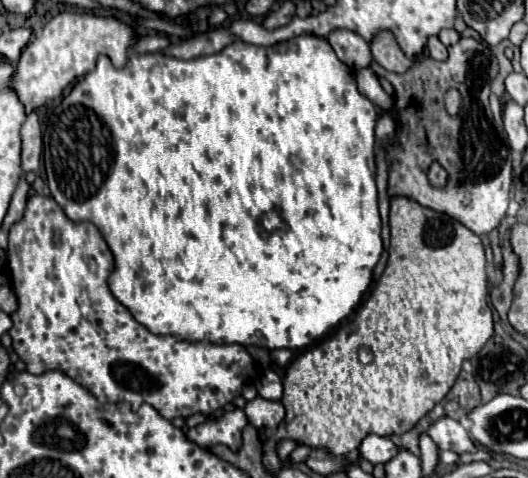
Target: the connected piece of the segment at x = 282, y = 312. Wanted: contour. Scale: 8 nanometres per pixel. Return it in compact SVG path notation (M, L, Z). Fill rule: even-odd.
M302 34L300 37L294 37L290 41L284 43L276 43L272 47L256 47L250 43L242 43L236 41L232 45L228 45L226 49L222 49L216 55L204 55L204 57L196 57L196 59L178 59L178 57L168 57L168 55L160 55L160 53L132 53L128 63L120 69L116 69L108 57L100 55L96 61L96 69L90 71L82 81L78 81L74 85L74 89L70 91L68 97L62 99L62 103L54 109L46 133L44 133L44 167L46 167L46 175L48 175L48 187L52 197L56 199L56 203L64 209L64 213L68 215L68 219L72 221L90 221L94 223L102 237L106 239L112 255L114 255L114 271L110 273L108 279L108 287L112 291L112 295L134 315L136 321L140 321L144 327L148 327L152 333L176 333L184 339L192 339L192 341L212 341L212 343L238 343L238 345L256 345L256 347L264 347L264 349L302 349L310 343L314 343L316 339L324 337L330 329L334 329L340 321L348 319L352 315L352 311L358 307L362 295L368 291L370 283L372 283L372 271L380 259L382 253L382 223L380 223L380 213L378 213L378 193L376 193L376 163L374 163L374 125L376 125L376 107L370 99L366 99L364 95L360 95L358 87L356 87L356 79L354 79L354 71L344 65L334 49L330 47L330 43L324 37L316 37L312 34Z

